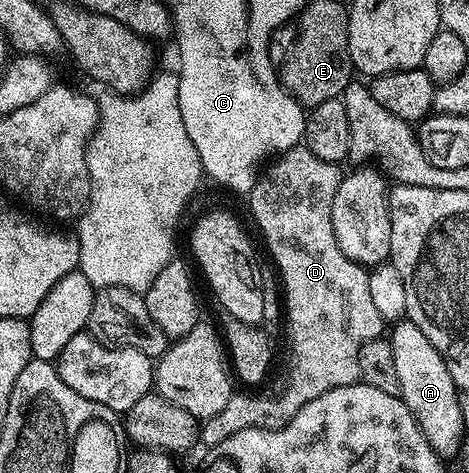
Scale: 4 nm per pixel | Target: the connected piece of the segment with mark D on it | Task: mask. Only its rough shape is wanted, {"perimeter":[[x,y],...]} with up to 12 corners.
{"perimeter":[[298,144],[249,191],[285,285],[281,398],[234,392],[202,447],[358,382],[387,323],[339,248],[338,163]]}

